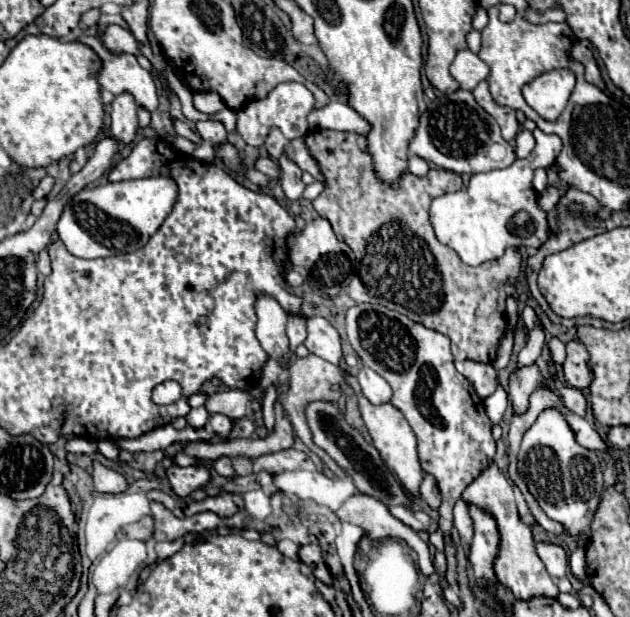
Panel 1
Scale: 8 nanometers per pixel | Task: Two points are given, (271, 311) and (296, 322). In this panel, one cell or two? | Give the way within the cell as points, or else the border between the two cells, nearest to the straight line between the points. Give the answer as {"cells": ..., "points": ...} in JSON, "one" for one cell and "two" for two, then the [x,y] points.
{"cells":"two","points":[[290,312],[285,327],[285,331],[289,339],[292,360]]}

